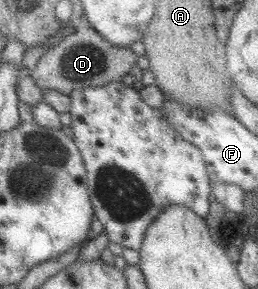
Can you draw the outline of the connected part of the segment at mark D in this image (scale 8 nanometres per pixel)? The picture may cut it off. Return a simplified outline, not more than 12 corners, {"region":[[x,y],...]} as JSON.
{"region":[[82,16],[29,72],[42,91],[69,94],[120,81],[129,47]]}

